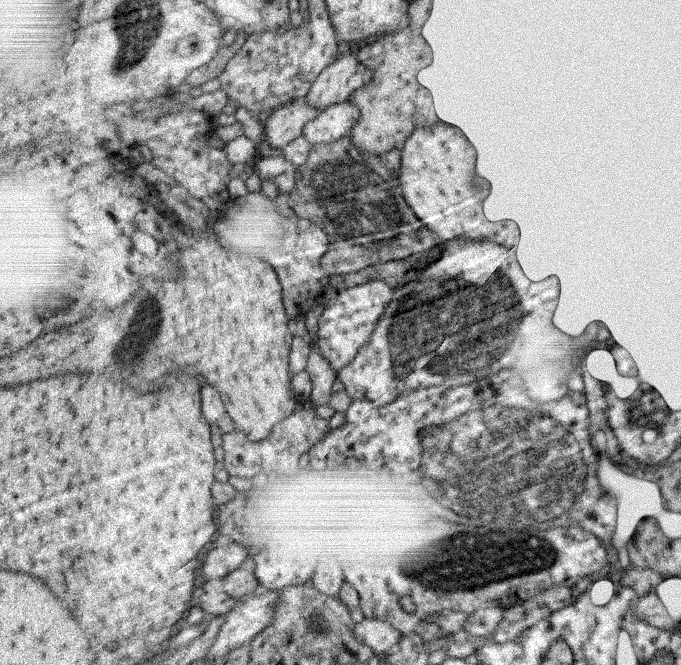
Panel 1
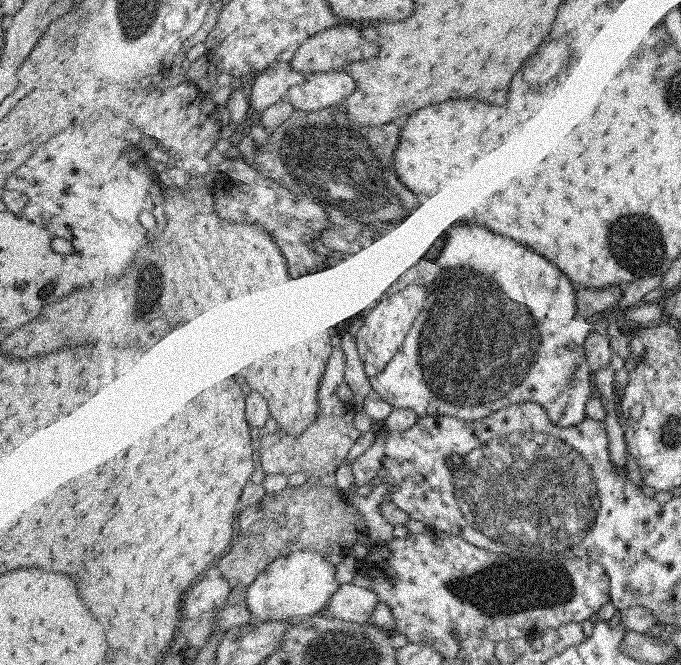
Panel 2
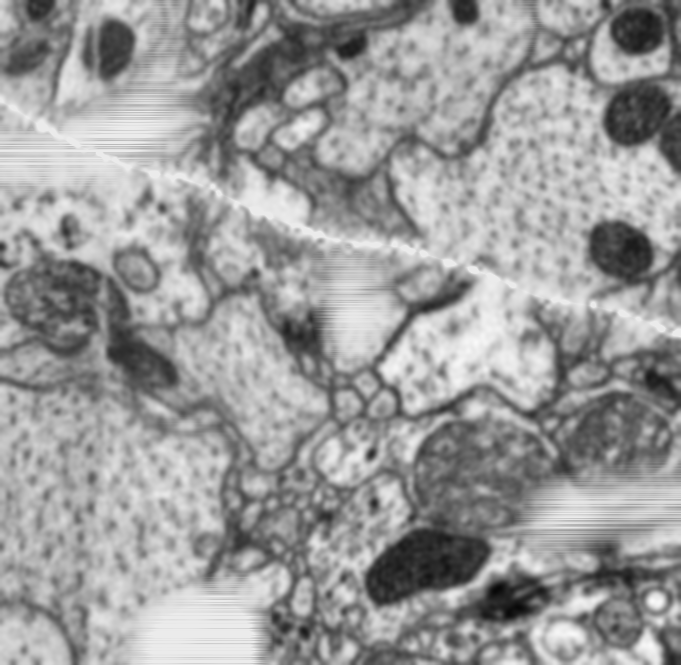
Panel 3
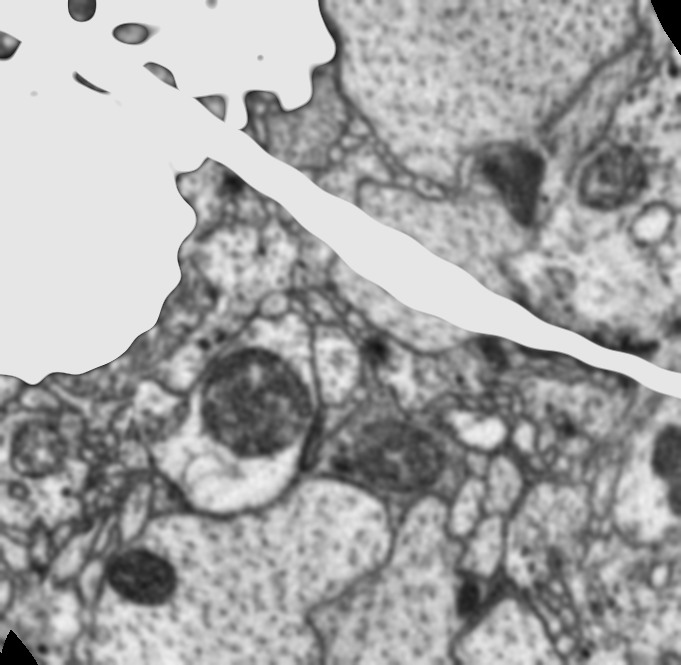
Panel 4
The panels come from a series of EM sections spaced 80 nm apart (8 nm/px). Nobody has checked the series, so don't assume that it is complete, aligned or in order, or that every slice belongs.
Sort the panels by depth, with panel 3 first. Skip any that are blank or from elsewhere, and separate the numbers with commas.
3, 4, 1, 2

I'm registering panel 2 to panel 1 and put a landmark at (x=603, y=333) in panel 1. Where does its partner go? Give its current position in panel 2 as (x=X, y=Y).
(x=615, y=363)

